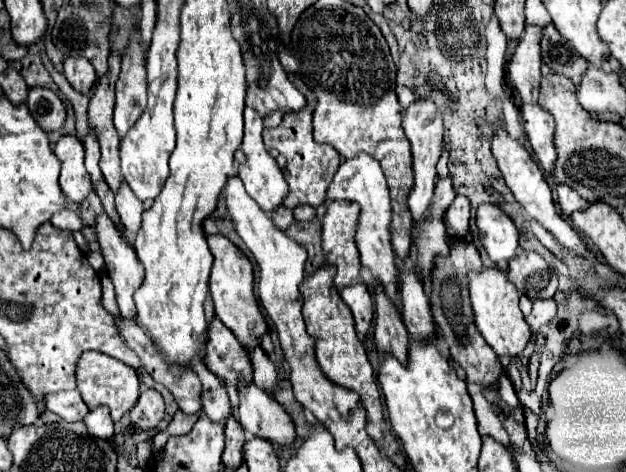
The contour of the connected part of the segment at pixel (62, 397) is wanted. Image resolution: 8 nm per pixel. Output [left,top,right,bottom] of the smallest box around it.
[45,390,89,422]

